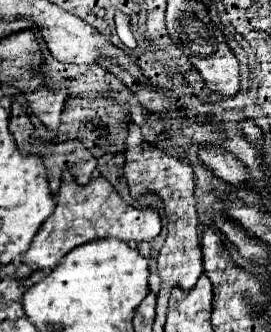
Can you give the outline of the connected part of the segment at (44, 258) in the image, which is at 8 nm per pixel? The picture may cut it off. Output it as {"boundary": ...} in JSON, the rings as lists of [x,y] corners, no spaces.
{"boundary":[[[68,168],[62,172],[62,184],[56,196],[56,210],[36,232],[28,252],[22,256],[22,262],[32,268],[30,280],[44,280],[72,248],[86,244],[96,238],[118,238],[128,244],[138,244],[142,240],[154,240],[160,234],[162,222],[156,206],[132,206],[122,200],[118,190],[104,178],[96,176],[88,184],[76,184]]]}

